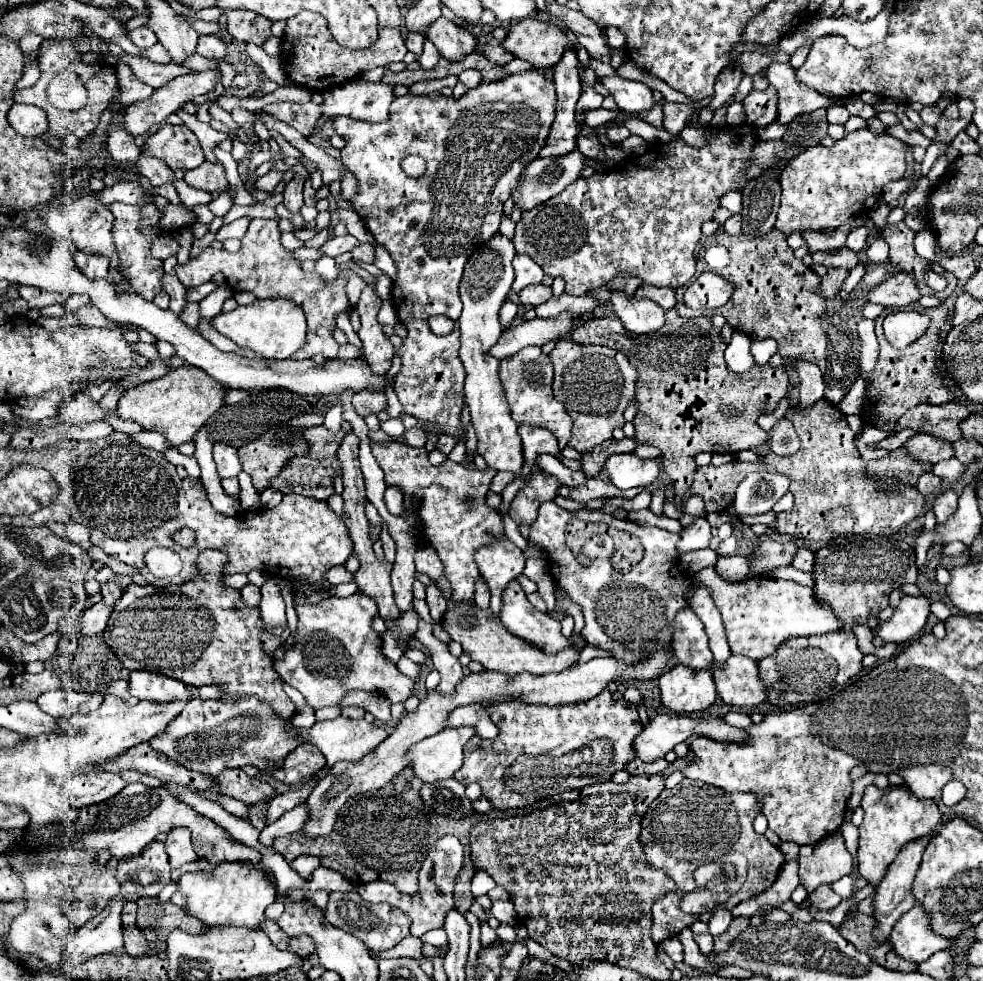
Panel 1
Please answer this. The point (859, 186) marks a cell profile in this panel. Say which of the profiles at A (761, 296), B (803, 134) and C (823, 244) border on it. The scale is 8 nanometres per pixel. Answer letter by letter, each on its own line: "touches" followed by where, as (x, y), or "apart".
A: touches (780, 230)
B: touches (811, 146)
C: touches (811, 230)

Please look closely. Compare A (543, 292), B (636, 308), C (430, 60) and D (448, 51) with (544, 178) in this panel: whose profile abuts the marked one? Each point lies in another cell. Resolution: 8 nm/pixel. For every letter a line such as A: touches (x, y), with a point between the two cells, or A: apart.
A: apart
B: apart
C: apart
D: apart

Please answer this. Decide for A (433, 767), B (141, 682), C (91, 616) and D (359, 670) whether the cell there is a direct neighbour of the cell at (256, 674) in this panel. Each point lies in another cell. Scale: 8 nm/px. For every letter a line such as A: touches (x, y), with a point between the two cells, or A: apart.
A: apart
B: touches (160, 674)
C: touches (107, 620)
D: touches (277, 672)

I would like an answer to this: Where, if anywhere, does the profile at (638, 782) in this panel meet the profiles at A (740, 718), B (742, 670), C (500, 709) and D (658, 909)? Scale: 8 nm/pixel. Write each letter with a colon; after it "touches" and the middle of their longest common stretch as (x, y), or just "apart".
A: apart
B: apart
C: touches (589, 784)
D: touches (652, 801)

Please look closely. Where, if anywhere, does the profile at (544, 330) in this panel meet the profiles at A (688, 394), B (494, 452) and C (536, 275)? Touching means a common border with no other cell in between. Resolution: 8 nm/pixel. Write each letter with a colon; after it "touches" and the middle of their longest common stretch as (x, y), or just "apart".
A: touches (572, 329)
B: touches (492, 345)
C: apart

